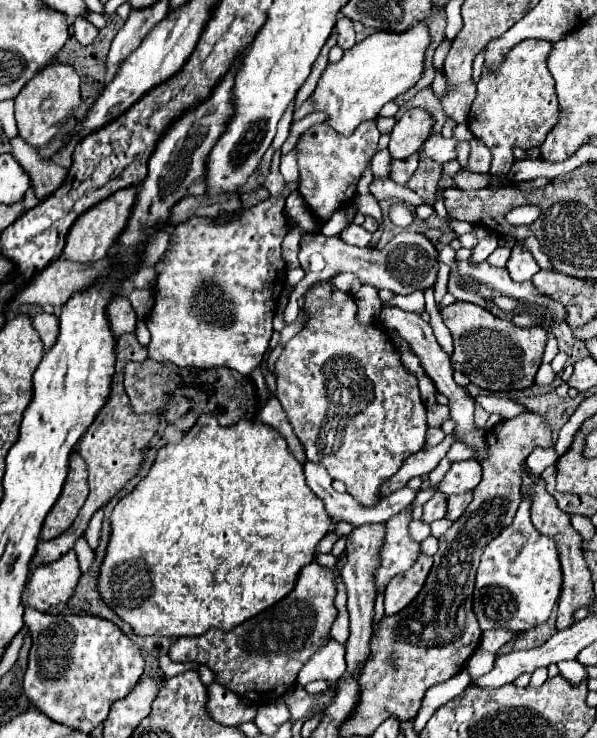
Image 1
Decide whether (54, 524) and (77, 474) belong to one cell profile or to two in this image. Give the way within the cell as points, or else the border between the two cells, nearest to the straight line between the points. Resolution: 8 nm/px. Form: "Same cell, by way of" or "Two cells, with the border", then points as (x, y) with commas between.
Same cell, by way of (71, 502)

